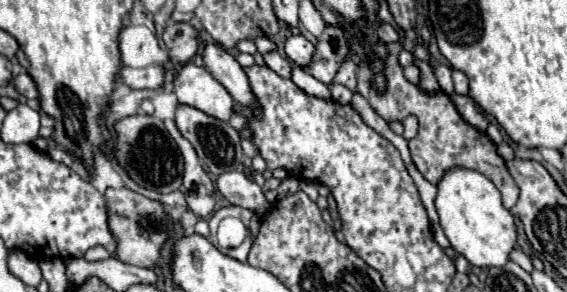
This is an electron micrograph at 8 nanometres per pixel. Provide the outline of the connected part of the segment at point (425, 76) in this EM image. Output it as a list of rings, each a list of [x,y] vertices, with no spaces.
[[[414,60],[414,64],[418,66],[418,70],[420,70],[420,84],[418,84],[418,88],[420,90],[424,90],[424,92],[428,92],[428,94],[434,94],[434,92],[438,92],[440,90],[440,86],[438,86],[438,82],[436,82],[436,78],[434,78],[434,74],[432,74],[432,68],[428,66],[428,62],[424,62],[424,60]]]

